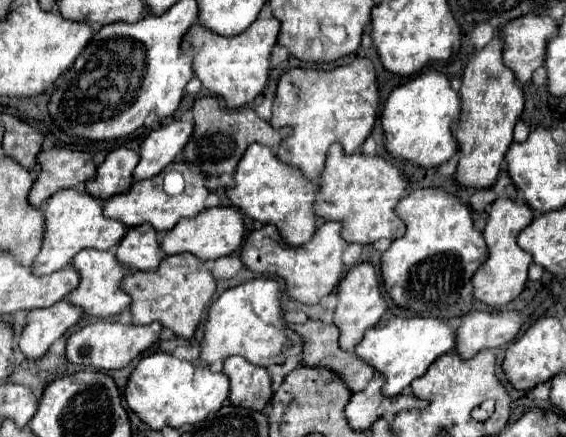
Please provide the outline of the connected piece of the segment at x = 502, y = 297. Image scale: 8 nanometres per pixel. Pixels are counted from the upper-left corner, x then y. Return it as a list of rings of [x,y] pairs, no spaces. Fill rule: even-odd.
[[[497,199],[491,205],[491,213],[487,219],[487,225],[483,229],[483,239],[489,251],[487,261],[475,271],[471,285],[473,285],[473,295],[477,301],[489,305],[489,307],[503,307],[509,301],[513,301],[525,287],[527,281],[527,269],[531,265],[531,255],[525,253],[517,245],[517,235],[525,225],[531,221],[531,209],[525,203],[515,203],[511,199]]]

